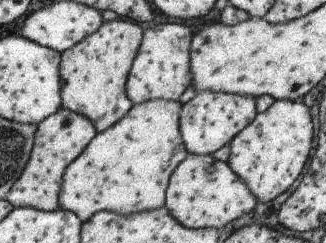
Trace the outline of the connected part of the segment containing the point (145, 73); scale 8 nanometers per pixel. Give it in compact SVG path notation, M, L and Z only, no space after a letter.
M158 24L144 32L125 85L126 96L133 105L158 99L179 100L190 85L188 64L190 64L192 36L186 24Z

